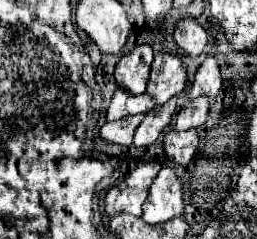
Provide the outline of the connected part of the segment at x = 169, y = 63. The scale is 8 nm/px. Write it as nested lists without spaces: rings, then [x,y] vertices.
[[[156,54],[148,78],[148,94],[154,104],[166,104],[186,88],[186,66],[178,54]]]

